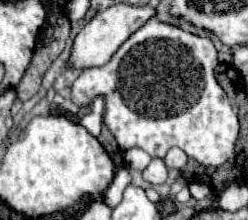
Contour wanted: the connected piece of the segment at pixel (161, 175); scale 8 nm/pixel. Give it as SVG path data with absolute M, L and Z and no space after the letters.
M153 159L149 163L149 167L143 171L143 179L151 185L159 185L159 183L165 183L167 179L167 167L163 163L163 159Z

